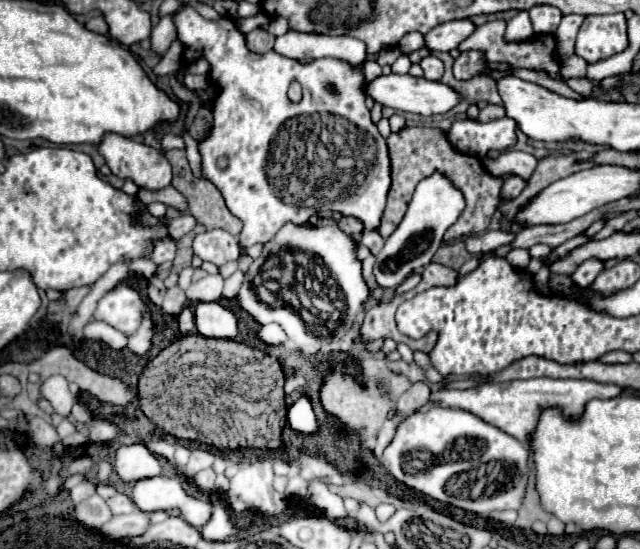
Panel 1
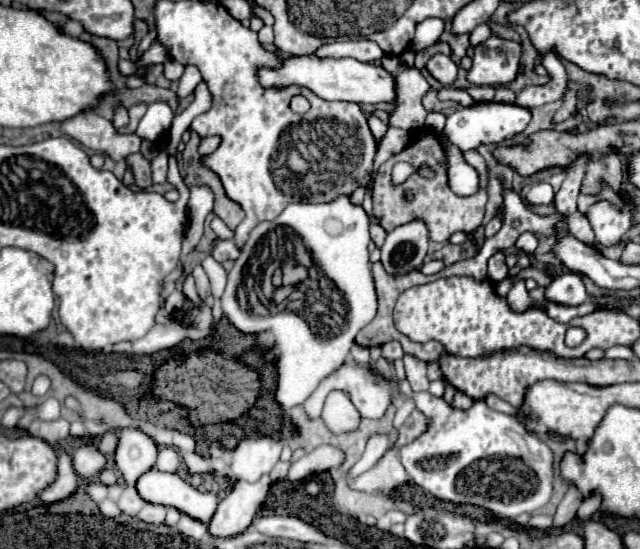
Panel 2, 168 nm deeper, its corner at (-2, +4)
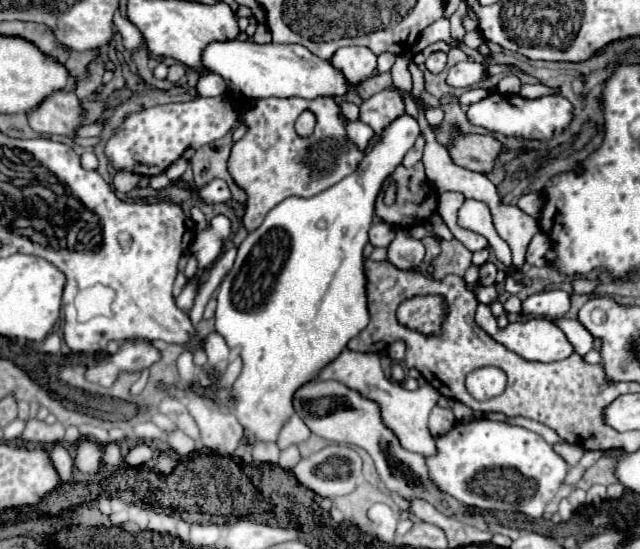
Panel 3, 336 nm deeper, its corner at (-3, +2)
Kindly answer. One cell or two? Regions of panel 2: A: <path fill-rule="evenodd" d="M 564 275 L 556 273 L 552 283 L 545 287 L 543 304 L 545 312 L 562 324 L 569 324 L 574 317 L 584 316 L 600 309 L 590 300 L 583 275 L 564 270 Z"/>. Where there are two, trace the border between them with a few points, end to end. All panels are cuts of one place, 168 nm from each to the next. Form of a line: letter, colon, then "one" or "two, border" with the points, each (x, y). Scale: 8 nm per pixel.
A: two, border (544, 297), (555, 303), (571, 305), (579, 304), (589, 299)

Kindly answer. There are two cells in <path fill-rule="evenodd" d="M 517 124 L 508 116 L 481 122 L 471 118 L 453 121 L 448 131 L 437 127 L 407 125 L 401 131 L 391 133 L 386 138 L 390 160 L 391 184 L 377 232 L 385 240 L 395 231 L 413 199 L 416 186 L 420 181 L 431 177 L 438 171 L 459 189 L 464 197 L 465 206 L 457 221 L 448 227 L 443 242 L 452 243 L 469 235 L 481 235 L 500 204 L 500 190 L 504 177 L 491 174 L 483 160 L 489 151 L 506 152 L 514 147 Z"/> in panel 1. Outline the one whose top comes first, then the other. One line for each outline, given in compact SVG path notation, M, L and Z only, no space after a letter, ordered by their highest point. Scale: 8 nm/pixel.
M508 116L488 122L460 117L446 132L450 145L456 151L484 160L489 151L511 150L515 145L516 130L516 121Z
M407 125L401 131L391 133L386 138L390 160L391 184L385 202L377 232L385 240L395 231L413 199L416 186L420 181L431 177L438 171L459 189L464 197L465 206L457 221L448 227L443 242L452 243L469 235L481 235L488 230L488 225L500 204L500 190L504 177L491 174L483 160L456 151L447 139L447 132L437 127Z

